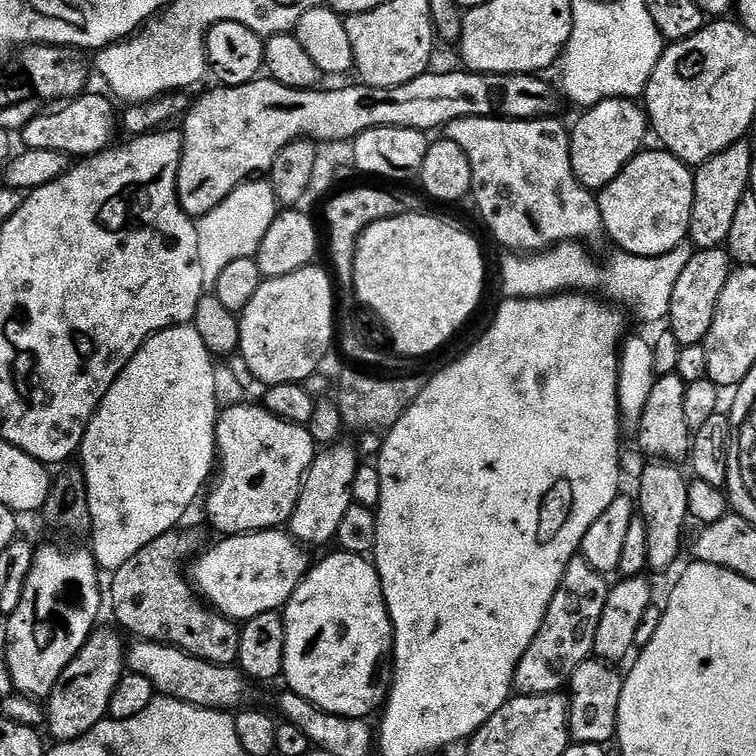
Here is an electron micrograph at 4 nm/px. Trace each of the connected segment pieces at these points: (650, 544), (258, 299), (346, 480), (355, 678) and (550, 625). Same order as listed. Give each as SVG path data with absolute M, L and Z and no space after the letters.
M652 462L640 476L640 500L638 496L638 514L646 526L646 546L648 547L648 568L651 571L664 572L680 556L680 539L684 536L684 523L689 523L688 486L689 481L679 472L679 467L668 462Z
M309 266L302 270L294 270L294 274L286 274L279 276L273 280L265 279L263 284L258 286L258 294L254 294L254 298L250 298L248 305L244 307L242 315L239 317L240 321L240 351L239 355L244 358L247 366L253 372L255 379L264 386L271 386L274 384L299 384L303 385L304 380L308 380L320 368L320 363L324 360L324 355L331 350L332 344L334 348L334 324L332 328L332 315L335 314L336 308L332 305L332 284L334 288L334 280L330 275L329 269L316 268L317 266Z
M337 442L325 447L313 460L304 475L304 484L300 488L300 497L296 509L292 512L290 532L301 545L324 544L335 541L338 525L342 517L354 501L352 498L352 483L358 467L356 452L345 442Z
M336 550L333 556L328 556L325 560L320 560L311 565L308 573L304 575L304 581L294 590L294 594L288 603L282 609L284 617L284 629L286 630L286 650L284 651L284 671L283 679L288 679L287 687L296 692L302 698L306 698L314 706L318 706L327 712L333 712L339 716L349 716L363 720L371 717L371 712L379 713L382 705L388 699L388 690L392 678L392 669L394 667L394 633L392 631L392 619L388 613L388 607L382 594L382 582L380 576L376 573L376 565L367 555L356 556L352 552Z
M576 555L568 563L566 574L546 610L546 618L542 622L534 642L530 642L526 654L522 654L522 658L516 667L514 688L519 695L551 696L559 693L561 691L560 687L563 684L565 687L571 681L574 670L578 670L580 663L593 655L594 638L598 630L598 622L602 618L602 610L606 606L606 598L610 587L609 581L604 580L607 580L605 573L594 570L594 566L590 566L590 562L586 562L583 555Z

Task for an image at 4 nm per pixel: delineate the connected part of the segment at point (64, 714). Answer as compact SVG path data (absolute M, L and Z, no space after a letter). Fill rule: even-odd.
M93 631L82 650L62 670L62 678L46 697L46 729L53 741L76 740L85 736L100 720L108 716L110 698L126 672L126 644L120 641L121 633Z

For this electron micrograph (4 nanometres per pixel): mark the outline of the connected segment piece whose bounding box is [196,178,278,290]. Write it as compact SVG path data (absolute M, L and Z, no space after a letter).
M252 178L239 184L229 196L214 210L196 220L198 234L198 258L202 262L202 278L205 289L215 289L218 274L230 266L230 262L238 262L238 258L253 258L262 246L262 238L266 238L266 230L278 215L278 201L271 183L264 178Z

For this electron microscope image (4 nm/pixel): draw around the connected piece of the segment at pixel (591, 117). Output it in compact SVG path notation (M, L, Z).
M635 99L604 100L585 112L588 113L570 128L572 173L584 188L601 190L645 147L644 135L649 135L650 125L645 109Z

